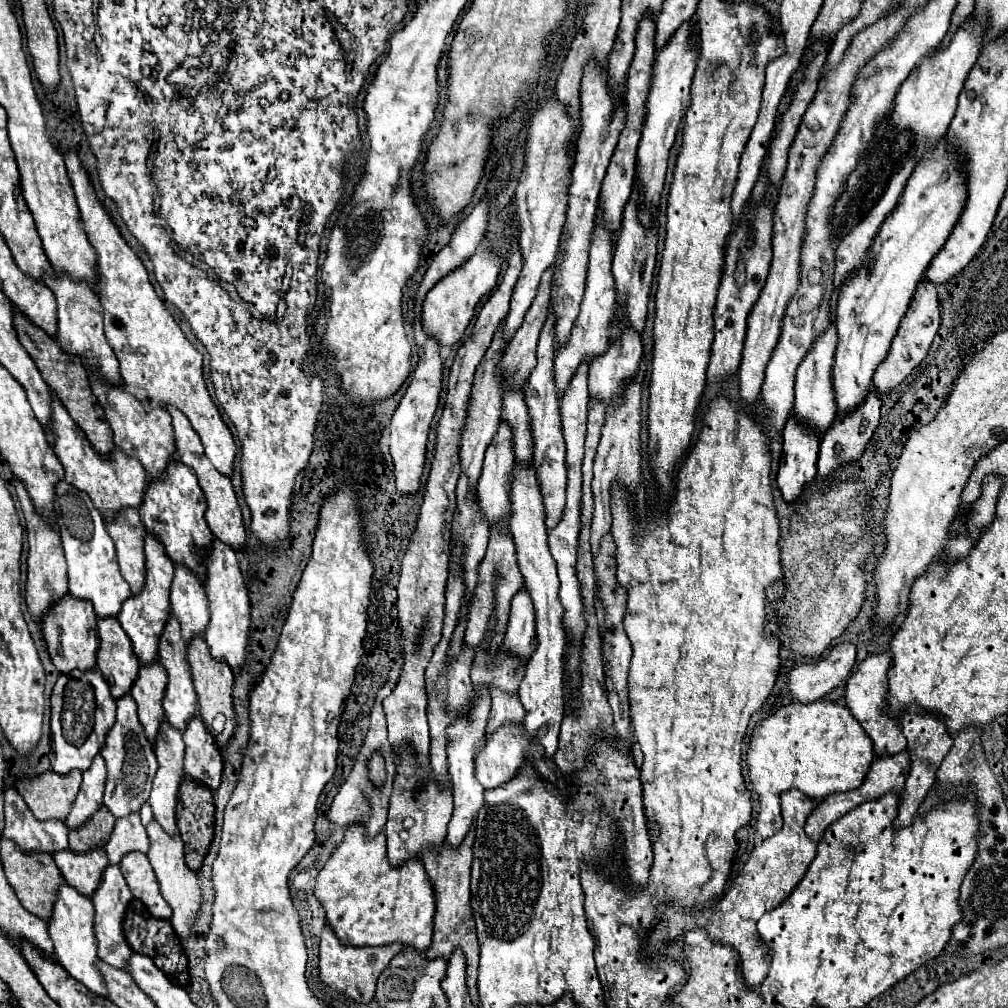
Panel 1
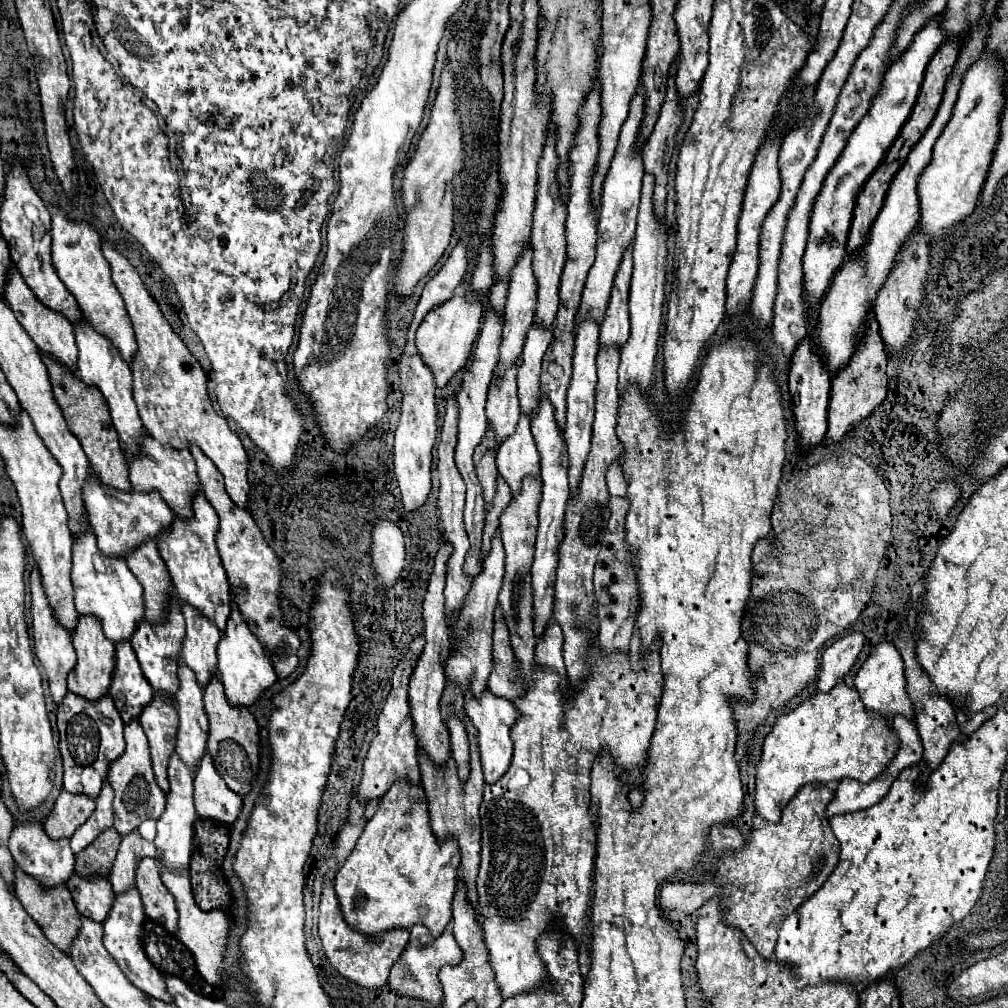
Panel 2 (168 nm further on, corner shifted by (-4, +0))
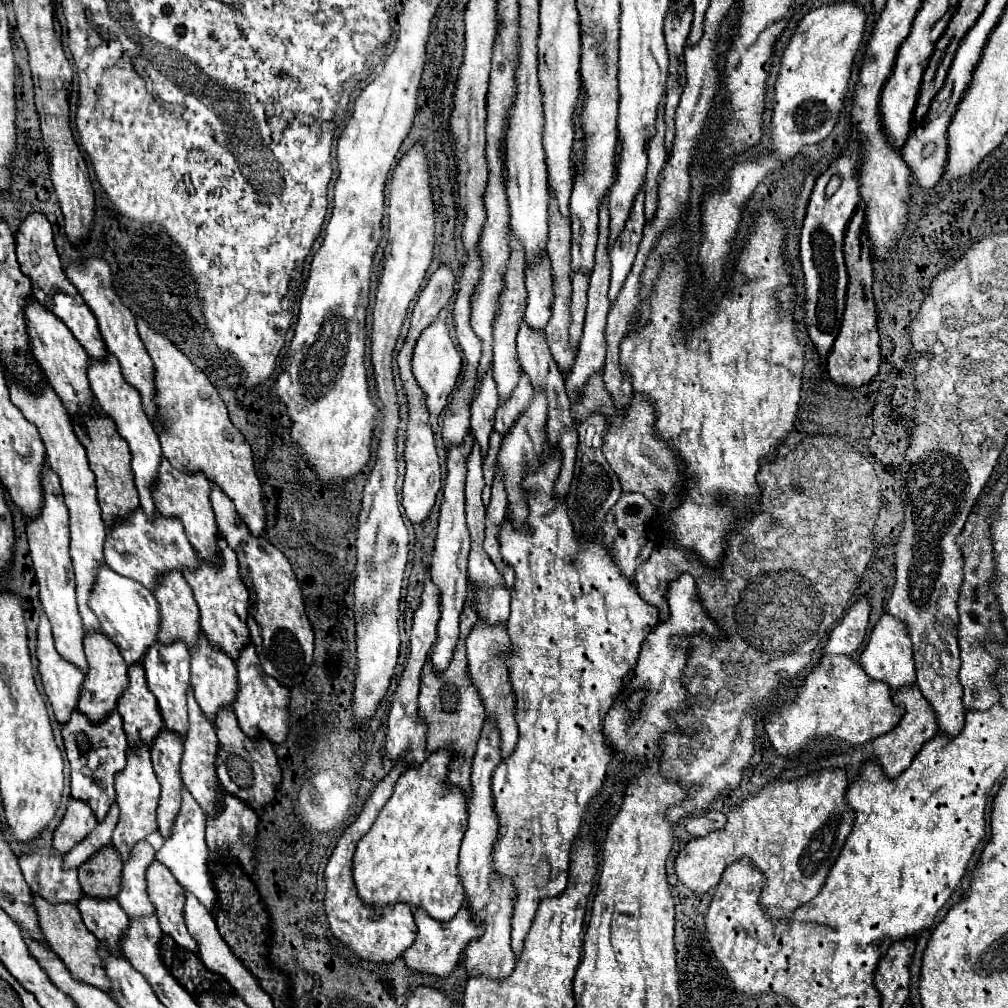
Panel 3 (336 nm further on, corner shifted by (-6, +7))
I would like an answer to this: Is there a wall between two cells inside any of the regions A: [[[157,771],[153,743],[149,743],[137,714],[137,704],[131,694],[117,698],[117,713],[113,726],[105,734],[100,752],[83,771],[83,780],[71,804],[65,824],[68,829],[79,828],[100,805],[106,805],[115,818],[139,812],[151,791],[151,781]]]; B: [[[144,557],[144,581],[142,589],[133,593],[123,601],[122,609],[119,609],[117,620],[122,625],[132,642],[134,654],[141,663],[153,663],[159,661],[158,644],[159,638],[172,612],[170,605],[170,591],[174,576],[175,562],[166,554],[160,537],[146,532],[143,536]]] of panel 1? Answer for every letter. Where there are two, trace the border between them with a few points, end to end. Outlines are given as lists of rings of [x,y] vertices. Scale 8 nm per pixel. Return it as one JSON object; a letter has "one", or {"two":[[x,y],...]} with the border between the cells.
{"A":{"two":[[99,752],[106,766],[106,779],[102,795],[103,804]]},"B":"one"}

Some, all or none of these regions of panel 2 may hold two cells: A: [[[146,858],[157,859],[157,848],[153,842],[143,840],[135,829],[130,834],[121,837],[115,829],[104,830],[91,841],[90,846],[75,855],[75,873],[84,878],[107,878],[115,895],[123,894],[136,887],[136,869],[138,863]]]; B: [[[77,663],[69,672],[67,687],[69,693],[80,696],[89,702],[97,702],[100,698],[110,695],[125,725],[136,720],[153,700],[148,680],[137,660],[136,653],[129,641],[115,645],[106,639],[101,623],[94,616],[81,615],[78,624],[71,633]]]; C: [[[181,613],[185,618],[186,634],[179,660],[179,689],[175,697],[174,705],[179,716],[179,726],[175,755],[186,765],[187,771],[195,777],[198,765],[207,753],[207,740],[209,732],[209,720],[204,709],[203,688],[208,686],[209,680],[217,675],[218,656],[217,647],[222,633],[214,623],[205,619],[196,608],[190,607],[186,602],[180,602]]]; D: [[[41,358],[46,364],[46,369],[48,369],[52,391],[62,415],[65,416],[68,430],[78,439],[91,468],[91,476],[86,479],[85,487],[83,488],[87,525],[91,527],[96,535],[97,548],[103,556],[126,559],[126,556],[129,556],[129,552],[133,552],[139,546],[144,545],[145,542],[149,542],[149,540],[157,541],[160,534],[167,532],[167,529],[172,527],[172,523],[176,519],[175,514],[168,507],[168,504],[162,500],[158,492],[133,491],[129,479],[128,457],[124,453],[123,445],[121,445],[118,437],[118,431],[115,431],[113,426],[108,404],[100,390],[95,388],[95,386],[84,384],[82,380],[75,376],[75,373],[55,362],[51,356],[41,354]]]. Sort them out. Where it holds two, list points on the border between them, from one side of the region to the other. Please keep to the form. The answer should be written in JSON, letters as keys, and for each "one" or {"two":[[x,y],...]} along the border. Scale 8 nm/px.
{"A":{"two":[[121,837],[109,871],[109,878]]},"B":{"two":[[116,645],[115,666],[109,685],[109,694]]},"C":{"two":[[181,658],[192,673],[202,688]]},"D":{"two":[[91,473],[106,486],[123,491],[132,491]]}}

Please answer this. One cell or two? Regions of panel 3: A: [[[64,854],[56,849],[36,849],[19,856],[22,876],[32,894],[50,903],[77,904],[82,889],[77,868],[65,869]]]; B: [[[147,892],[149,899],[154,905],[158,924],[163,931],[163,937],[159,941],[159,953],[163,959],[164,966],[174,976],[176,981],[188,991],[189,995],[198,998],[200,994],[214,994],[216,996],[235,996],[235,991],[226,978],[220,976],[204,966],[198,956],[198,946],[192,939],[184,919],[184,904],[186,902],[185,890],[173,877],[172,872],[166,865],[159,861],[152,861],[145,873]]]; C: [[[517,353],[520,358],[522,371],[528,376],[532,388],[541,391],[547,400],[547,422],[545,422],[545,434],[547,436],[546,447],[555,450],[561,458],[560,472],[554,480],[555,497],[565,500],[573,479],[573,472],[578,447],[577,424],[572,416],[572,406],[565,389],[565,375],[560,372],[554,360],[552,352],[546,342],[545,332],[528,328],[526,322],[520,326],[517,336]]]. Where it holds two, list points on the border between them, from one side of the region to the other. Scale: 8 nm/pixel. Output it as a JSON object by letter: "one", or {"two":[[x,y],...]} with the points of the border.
{"A":"one","B":{"two":[[163,934],[166,933],[178,945],[196,954]]},"C":"one"}

